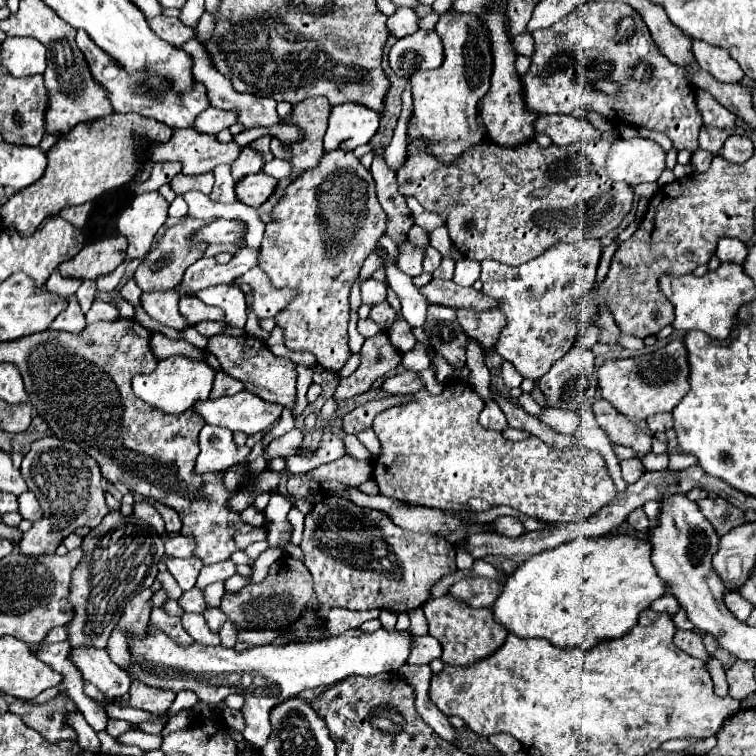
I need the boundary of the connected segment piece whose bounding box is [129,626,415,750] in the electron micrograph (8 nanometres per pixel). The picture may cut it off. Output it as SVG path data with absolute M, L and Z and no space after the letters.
M149 626L145 640L131 640L133 668L131 680L141 680L147 686L167 688L173 692L193 690L201 702L219 704L227 694L241 694L245 698L243 736L257 750L263 748L271 734L269 710L307 688L331 686L349 676L375 676L383 672L399 670L411 652L413 634L409 630L385 630L365 634L363 630L349 630L339 636L323 638L319 642L291 642L287 646L251 646L243 652L235 648L205 648L193 644L189 648L177 646L161 630Z

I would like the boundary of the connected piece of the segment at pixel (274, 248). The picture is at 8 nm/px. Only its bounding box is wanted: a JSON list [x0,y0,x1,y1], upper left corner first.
[259,150,385,370]

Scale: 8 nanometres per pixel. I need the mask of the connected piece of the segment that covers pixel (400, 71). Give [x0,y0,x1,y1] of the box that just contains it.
[389,30,443,78]

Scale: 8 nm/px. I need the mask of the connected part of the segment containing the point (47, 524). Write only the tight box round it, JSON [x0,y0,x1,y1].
[17,436,109,556]

